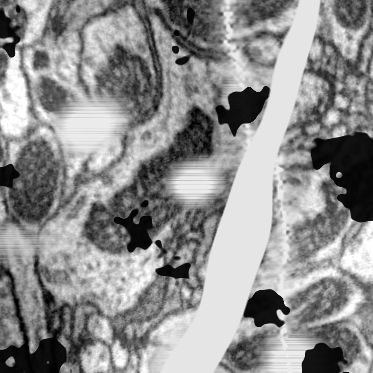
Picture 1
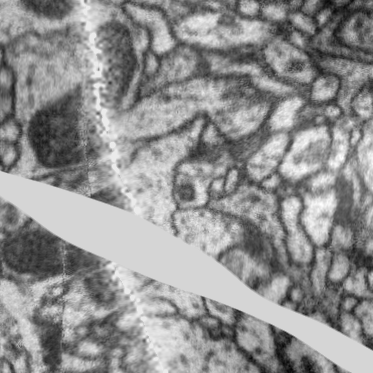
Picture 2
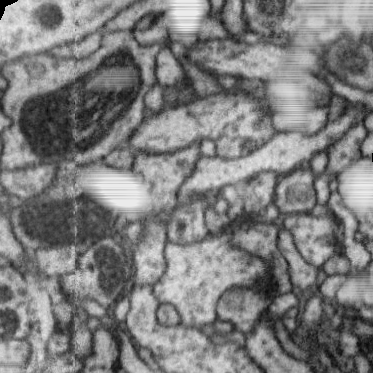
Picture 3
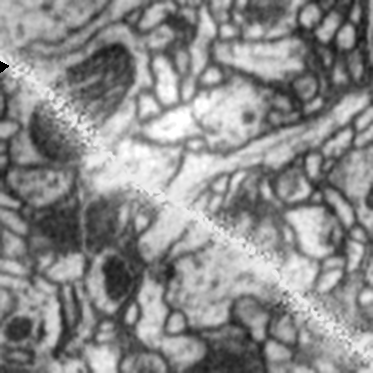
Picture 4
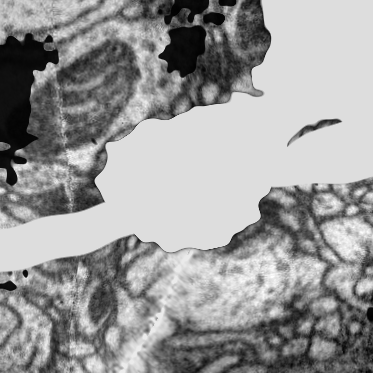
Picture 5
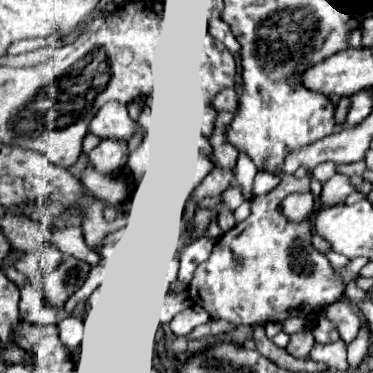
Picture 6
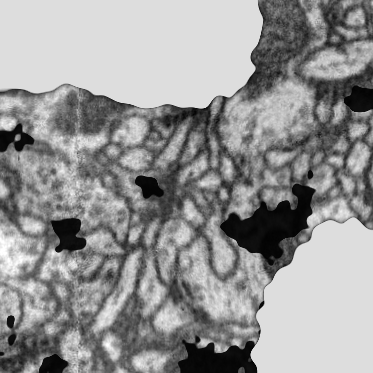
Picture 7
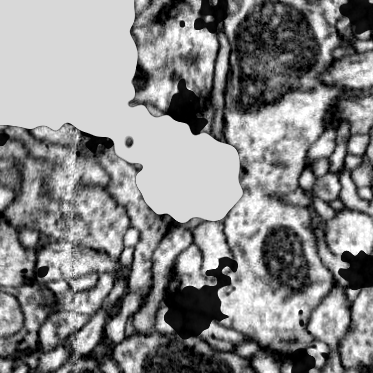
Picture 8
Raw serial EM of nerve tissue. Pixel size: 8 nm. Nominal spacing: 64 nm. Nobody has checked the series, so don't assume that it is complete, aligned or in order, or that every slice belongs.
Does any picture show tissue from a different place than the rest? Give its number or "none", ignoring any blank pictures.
1

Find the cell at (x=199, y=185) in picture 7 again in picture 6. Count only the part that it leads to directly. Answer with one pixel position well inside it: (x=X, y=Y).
(x=234, y=198)

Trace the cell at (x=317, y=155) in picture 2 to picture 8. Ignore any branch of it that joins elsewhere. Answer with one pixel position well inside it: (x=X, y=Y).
(x=326, y=187)

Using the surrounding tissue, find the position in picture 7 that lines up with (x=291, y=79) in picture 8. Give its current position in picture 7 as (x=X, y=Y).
(x=292, y=71)

